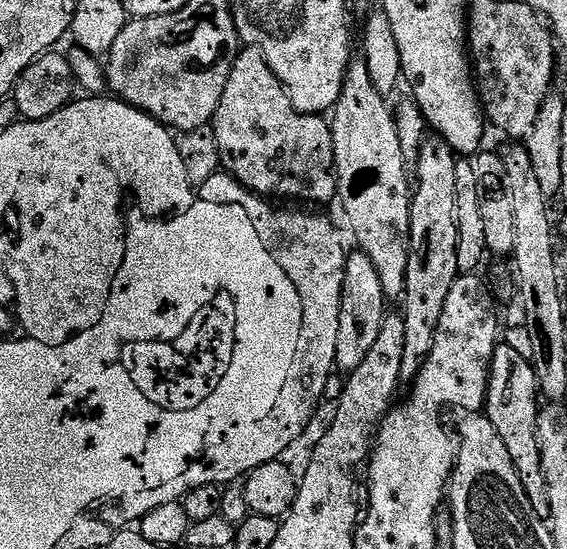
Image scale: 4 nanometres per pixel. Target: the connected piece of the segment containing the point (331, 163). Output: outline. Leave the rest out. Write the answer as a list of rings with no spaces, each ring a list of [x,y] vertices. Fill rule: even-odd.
[[[245,47],[238,52],[211,128],[219,143],[224,172],[234,175],[250,192],[265,199],[286,197],[289,201],[329,201],[337,197],[337,160],[330,122],[315,113],[301,113],[293,106],[258,49]]]

